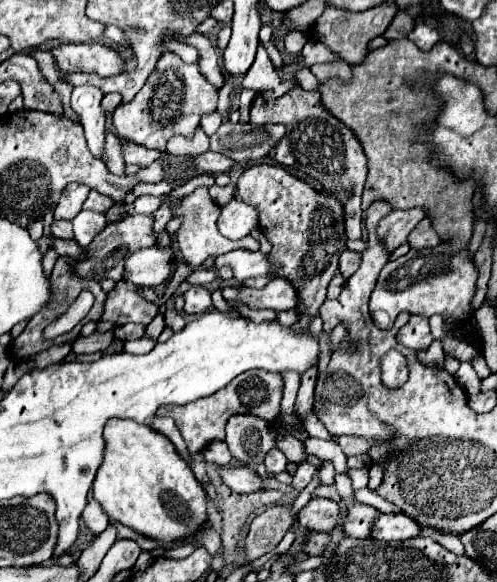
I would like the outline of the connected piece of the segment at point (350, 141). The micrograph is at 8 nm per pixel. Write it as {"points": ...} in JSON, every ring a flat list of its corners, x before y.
{"points":[[299,86,281,98,273,98,271,92,259,92,251,108,251,122,257,126,283,124,287,128,285,134,287,138,293,138,295,146,275,146,269,152,269,158,281,166,301,170,315,178,327,194,339,196,345,210,347,236,351,240,361,238,361,192,367,176,367,158,357,136,321,106,319,94,305,92]]}

